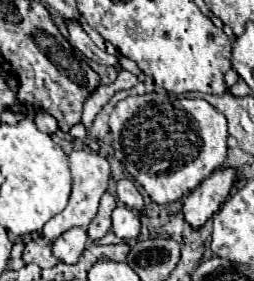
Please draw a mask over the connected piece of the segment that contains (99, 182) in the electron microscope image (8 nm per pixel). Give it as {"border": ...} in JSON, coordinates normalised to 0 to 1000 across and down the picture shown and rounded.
{"border":[[[287,537],[272,552],[272,594],[280,594],[280,623],[287,623],[287,680],[280,680],[280,701],[272,701],[272,722],[264,737],[224,758],[209,779],[193,779],[161,822],[161,851],[177,865],[209,865],[224,843],[240,843],[264,815],[287,815],[287,808],[327,808],[343,815],[343,801],[366,786],[374,758],[382,758],[382,737],[390,737],[390,708],[398,694],[421,680],[421,651],[429,651],[429,580],[413,559],[398,559],[390,544],[366,544],[366,537]]]}

